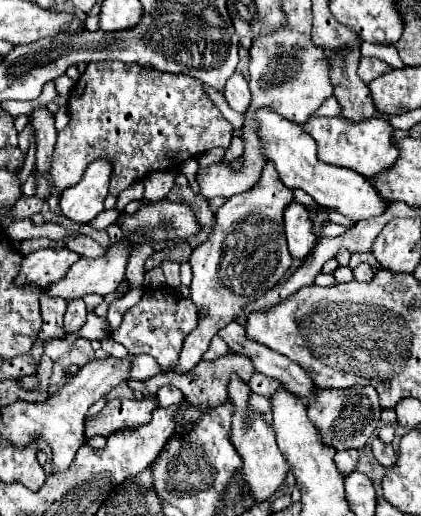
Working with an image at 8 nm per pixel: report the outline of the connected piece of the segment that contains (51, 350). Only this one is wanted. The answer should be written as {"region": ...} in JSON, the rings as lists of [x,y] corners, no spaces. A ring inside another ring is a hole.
{"region":[[[65,335],[65,339],[51,339],[51,343],[45,345],[45,353],[53,361],[59,361],[59,359],[63,359],[71,351],[71,347],[75,345],[75,339],[77,339],[75,335]]]}

